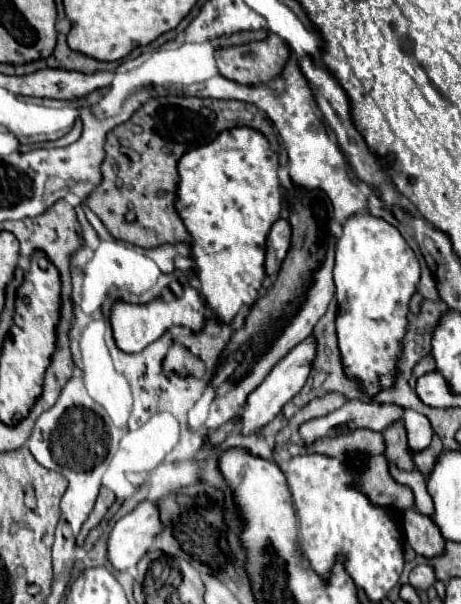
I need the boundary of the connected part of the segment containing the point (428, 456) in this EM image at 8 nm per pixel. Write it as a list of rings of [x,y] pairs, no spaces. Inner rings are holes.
[[[435,435],[435,437],[433,437],[433,441],[431,441],[431,445],[429,445],[427,449],[423,449],[423,451],[419,451],[419,453],[411,452],[414,454],[413,461],[415,461],[415,469],[417,469],[417,471],[421,471],[425,479],[431,475],[431,469],[433,469],[433,465],[437,463],[437,459],[439,459],[439,455],[441,455],[441,451],[443,451],[443,445],[441,445],[439,437]]]

